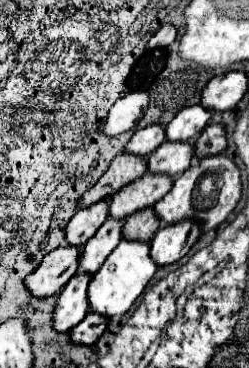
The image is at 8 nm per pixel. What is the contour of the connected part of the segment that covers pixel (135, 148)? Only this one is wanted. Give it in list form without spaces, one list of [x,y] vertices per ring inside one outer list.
[[[151,124],[143,130],[137,130],[133,138],[127,142],[125,150],[137,156],[147,156],[163,142],[165,142],[165,128],[161,124]]]

